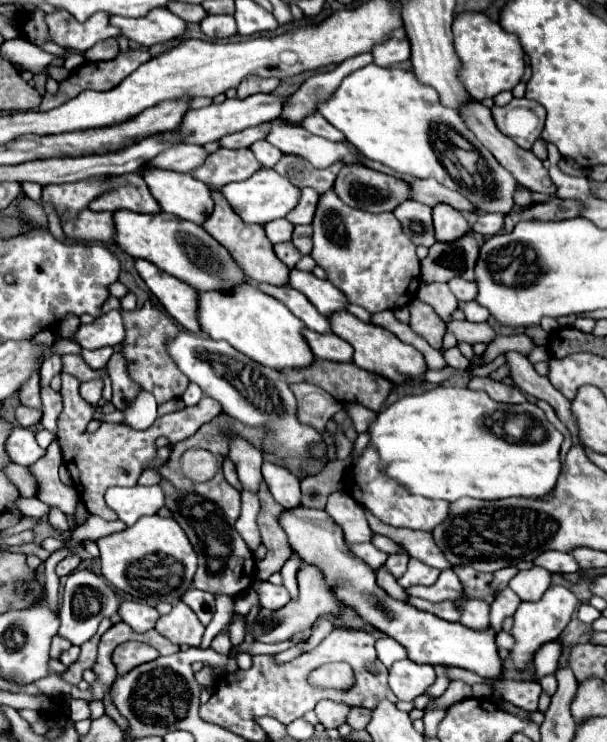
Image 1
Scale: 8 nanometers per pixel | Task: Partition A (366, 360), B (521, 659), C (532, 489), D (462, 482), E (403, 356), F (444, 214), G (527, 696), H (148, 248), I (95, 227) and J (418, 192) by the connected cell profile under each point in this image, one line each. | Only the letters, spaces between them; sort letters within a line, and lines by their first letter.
A E
B
C D
F
G
H
I
J

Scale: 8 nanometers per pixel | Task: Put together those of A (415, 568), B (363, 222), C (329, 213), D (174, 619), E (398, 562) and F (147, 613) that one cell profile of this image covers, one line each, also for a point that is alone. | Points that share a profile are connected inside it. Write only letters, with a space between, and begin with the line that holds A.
A
B C
D
E
F

